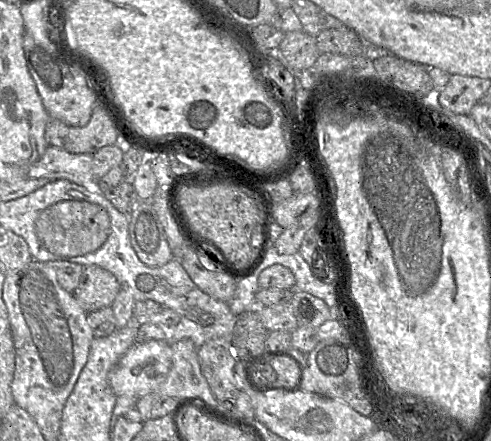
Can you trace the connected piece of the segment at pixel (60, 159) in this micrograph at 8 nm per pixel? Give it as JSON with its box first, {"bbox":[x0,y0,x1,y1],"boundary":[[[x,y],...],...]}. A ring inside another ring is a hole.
{"bbox":[28,146,94,187],"boundary":[[[48,146],[44,154],[30,167],[28,178],[67,179],[77,185],[94,187],[92,182],[93,154],[74,154]]]}

